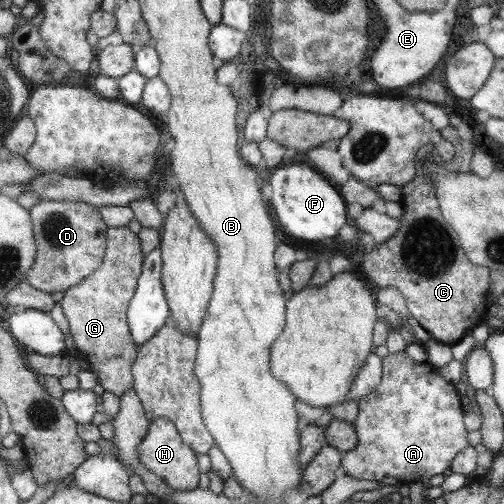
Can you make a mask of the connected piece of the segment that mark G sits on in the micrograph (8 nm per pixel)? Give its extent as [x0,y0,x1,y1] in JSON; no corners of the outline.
[60,227,146,398]

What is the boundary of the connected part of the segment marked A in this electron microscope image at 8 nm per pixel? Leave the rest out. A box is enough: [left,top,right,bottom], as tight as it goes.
[342,350,468,484]

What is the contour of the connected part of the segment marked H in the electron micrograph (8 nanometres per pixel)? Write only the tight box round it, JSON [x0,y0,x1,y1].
[137,417,201,490]

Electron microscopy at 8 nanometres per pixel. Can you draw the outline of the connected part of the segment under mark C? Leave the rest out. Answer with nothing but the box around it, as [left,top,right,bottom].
[362,171,491,344]

